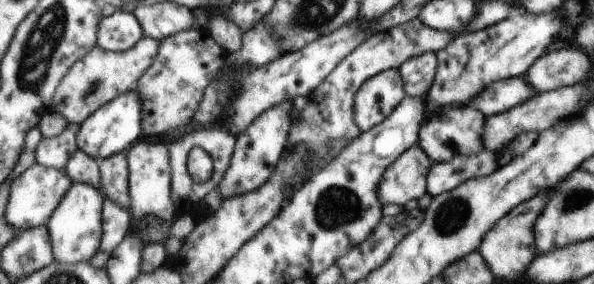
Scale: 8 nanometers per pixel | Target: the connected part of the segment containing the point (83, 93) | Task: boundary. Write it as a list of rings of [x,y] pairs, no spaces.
[[[144,35],[134,47],[122,52],[106,51],[96,45],[94,50],[72,65],[55,95],[52,110],[62,113],[68,123],[82,123],[100,107],[136,87],[138,79],[153,65],[160,42]]]

